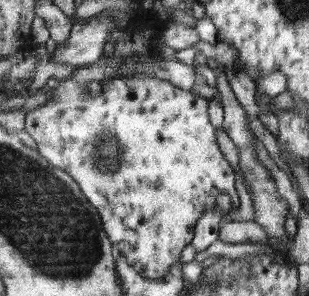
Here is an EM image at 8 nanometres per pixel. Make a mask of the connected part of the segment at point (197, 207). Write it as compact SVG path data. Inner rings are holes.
M132 32L124 33L115 42L115 50L111 57L103 56L94 64L78 67L70 76L61 81L57 89L51 89L52 96L48 102L27 113L25 130L37 143L43 158L46 158L52 166L68 172L76 180L89 202L99 210L104 230L109 235L110 241L117 245L120 254L126 257L130 266L133 266L146 278L158 279L165 278L170 269L182 260L183 250L194 241L200 217L205 213L205 210L214 209L220 194L228 196L232 209L238 208L239 199L236 196L236 192L234 192L234 174L232 174L225 154L219 145L217 130L214 128L214 118L210 118L210 114L207 113L207 100L204 97L200 97L195 89L185 90L178 88L172 84L172 81L166 79L157 77L138 78L138 76L121 77L117 75L117 72L121 70L123 60L139 58L139 56L145 56L145 54L150 54L148 44L146 42L134 42L134 34ZM91 82L102 84L100 95L88 95Z

